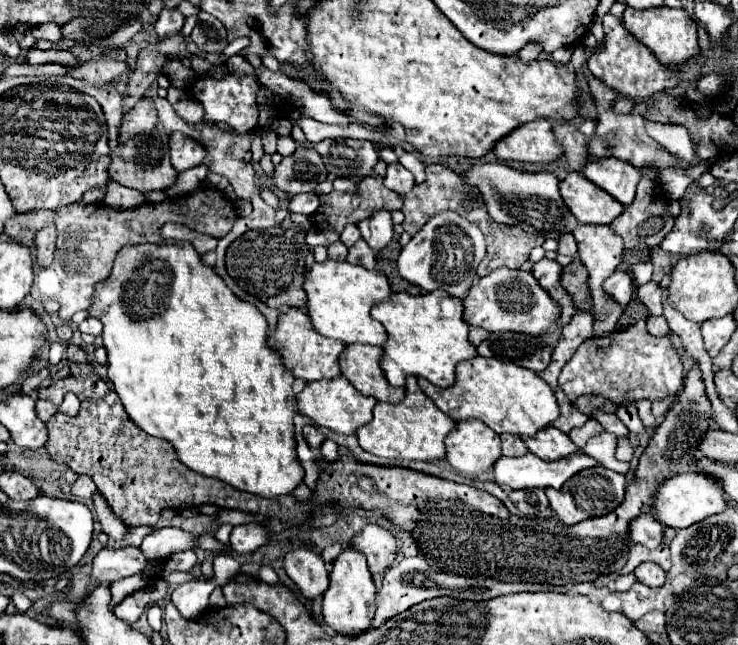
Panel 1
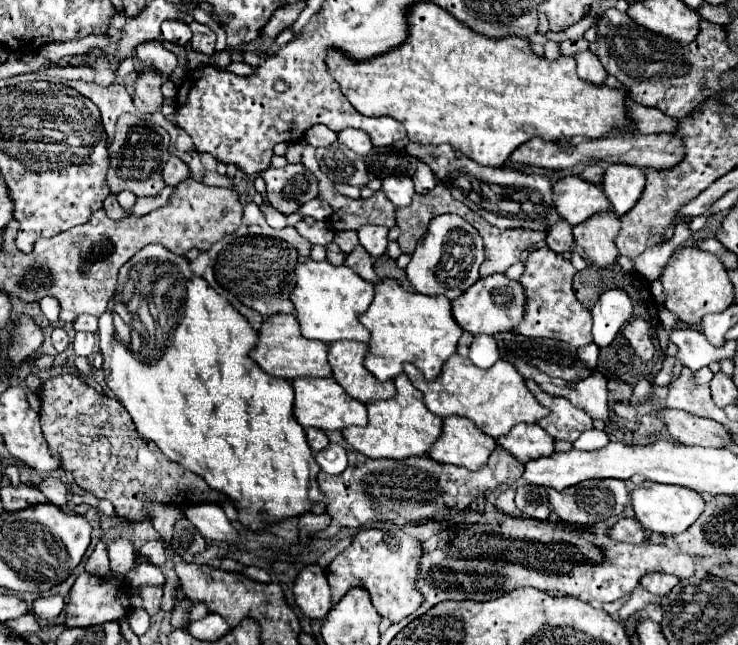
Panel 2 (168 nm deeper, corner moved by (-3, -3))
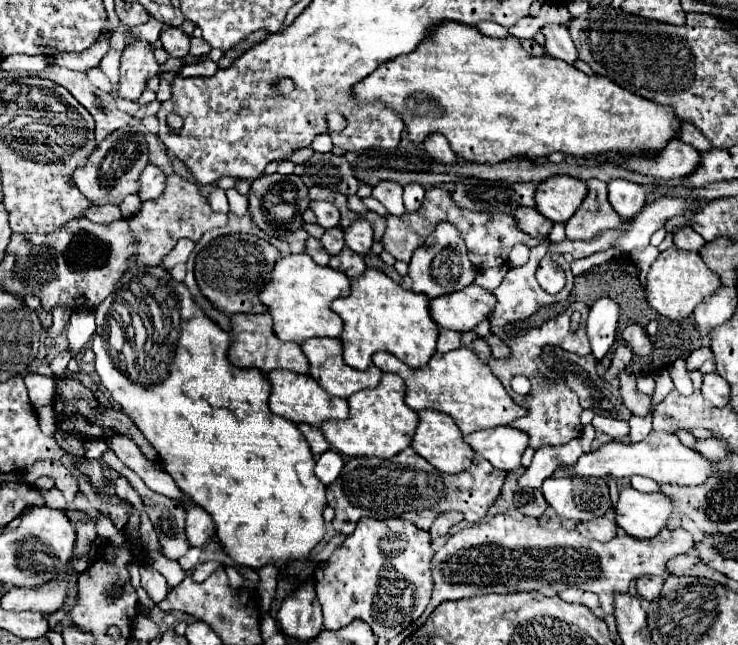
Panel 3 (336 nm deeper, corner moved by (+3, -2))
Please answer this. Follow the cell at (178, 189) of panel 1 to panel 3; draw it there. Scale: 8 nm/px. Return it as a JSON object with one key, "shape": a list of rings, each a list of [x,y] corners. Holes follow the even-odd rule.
{"shape":[[[100,205],[100,207],[94,207],[94,209],[90,207],[90,209],[84,213],[84,217],[90,219],[90,221],[94,221],[94,223],[112,223],[112,221],[120,219],[122,213],[120,213],[120,209],[114,207],[114,205]]]}

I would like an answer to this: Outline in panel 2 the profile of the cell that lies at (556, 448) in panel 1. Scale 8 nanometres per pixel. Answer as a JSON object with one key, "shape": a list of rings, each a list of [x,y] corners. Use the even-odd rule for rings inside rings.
{"shape":[[[518,424],[510,434],[500,436],[498,444],[514,454],[520,462],[554,454],[554,438],[538,424]]]}

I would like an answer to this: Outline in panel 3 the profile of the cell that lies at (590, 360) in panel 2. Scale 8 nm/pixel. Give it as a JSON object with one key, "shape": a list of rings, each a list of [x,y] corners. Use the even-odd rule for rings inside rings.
{"shape":[[[548,241],[542,243],[542,245],[536,245],[530,249],[530,259],[526,265],[522,267],[512,267],[504,281],[500,283],[500,287],[496,287],[492,291],[492,295],[496,297],[496,307],[492,309],[488,321],[490,321],[490,331],[494,335],[498,335],[510,349],[510,357],[508,359],[488,359],[488,367],[492,369],[492,373],[500,379],[500,383],[504,385],[504,389],[508,391],[508,395],[512,397],[512,401],[520,407],[524,407],[528,411],[528,415],[524,419],[518,419],[518,421],[512,421],[510,427],[514,429],[520,429],[524,433],[528,433],[530,437],[530,447],[536,451],[544,445],[566,445],[570,439],[576,439],[582,435],[582,425],[580,425],[580,413],[582,413],[582,407],[578,403],[578,397],[572,389],[568,389],[568,385],[564,385],[564,377],[560,377],[560,373],[550,373],[552,369],[548,369],[544,365],[544,361],[540,359],[540,351],[544,345],[554,345],[554,347],[560,347],[568,353],[576,353],[576,355],[588,355],[590,353],[590,343],[588,343],[588,337],[584,333],[584,325],[580,325],[574,333],[570,331],[570,315],[574,311],[580,311],[584,313],[584,321],[586,321],[586,315],[588,315],[588,309],[582,305],[582,303],[572,303],[566,313],[562,315],[556,315],[548,321],[544,321],[540,327],[524,327],[526,319],[530,319],[540,307],[546,307],[546,305],[554,305],[554,303],[560,303],[564,299],[568,299],[570,291],[572,291],[572,285],[574,285],[574,275],[572,275],[570,269],[570,263],[562,257],[562,255],[554,255],[554,261],[562,267],[564,273],[566,273],[566,287],[558,293],[558,295],[550,295],[546,293],[534,273],[538,269],[538,263],[542,261],[542,257],[546,255],[548,251]],[[514,375],[526,375],[532,383],[532,391],[528,395],[516,395],[510,387],[510,379]]]}

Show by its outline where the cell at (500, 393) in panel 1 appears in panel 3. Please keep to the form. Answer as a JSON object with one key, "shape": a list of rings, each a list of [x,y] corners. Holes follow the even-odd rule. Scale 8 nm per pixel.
{"shape":[[[456,349],[448,353],[434,353],[432,359],[420,367],[412,369],[404,365],[398,357],[390,353],[374,353],[372,363],[382,369],[396,373],[404,379],[406,383],[406,397],[404,403],[412,411],[420,409],[434,409],[440,413],[446,413],[452,417],[452,421],[458,425],[462,435],[488,429],[488,427],[498,427],[498,425],[508,425],[518,417],[526,415],[526,409],[514,405],[502,383],[494,377],[488,365],[484,365],[470,349]]]}

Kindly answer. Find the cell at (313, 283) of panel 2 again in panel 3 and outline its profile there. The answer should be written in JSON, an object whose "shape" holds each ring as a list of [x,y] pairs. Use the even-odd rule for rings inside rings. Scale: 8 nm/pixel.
{"shape":[[[306,253],[284,255],[272,269],[272,279],[260,291],[260,303],[272,315],[272,329],[280,341],[302,343],[312,337],[340,337],[342,319],[330,311],[330,301],[346,297],[350,281],[344,273],[316,265]]]}

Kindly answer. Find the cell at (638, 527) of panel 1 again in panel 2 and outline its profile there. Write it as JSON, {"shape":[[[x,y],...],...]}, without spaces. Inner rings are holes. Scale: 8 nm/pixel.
{"shape":[[[622,518],[618,520],[610,532],[608,532],[614,540],[618,542],[630,542],[630,544],[648,544],[648,536],[644,526],[636,520],[636,518]]]}

